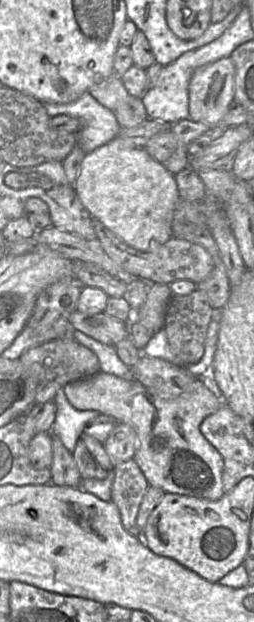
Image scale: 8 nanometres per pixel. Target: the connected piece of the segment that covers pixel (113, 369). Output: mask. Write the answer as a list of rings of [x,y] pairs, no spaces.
[[[72,330],[72,338],[90,349],[98,358],[99,371],[126,380],[135,380],[130,368],[119,358],[115,346],[107,345],[80,332]]]

